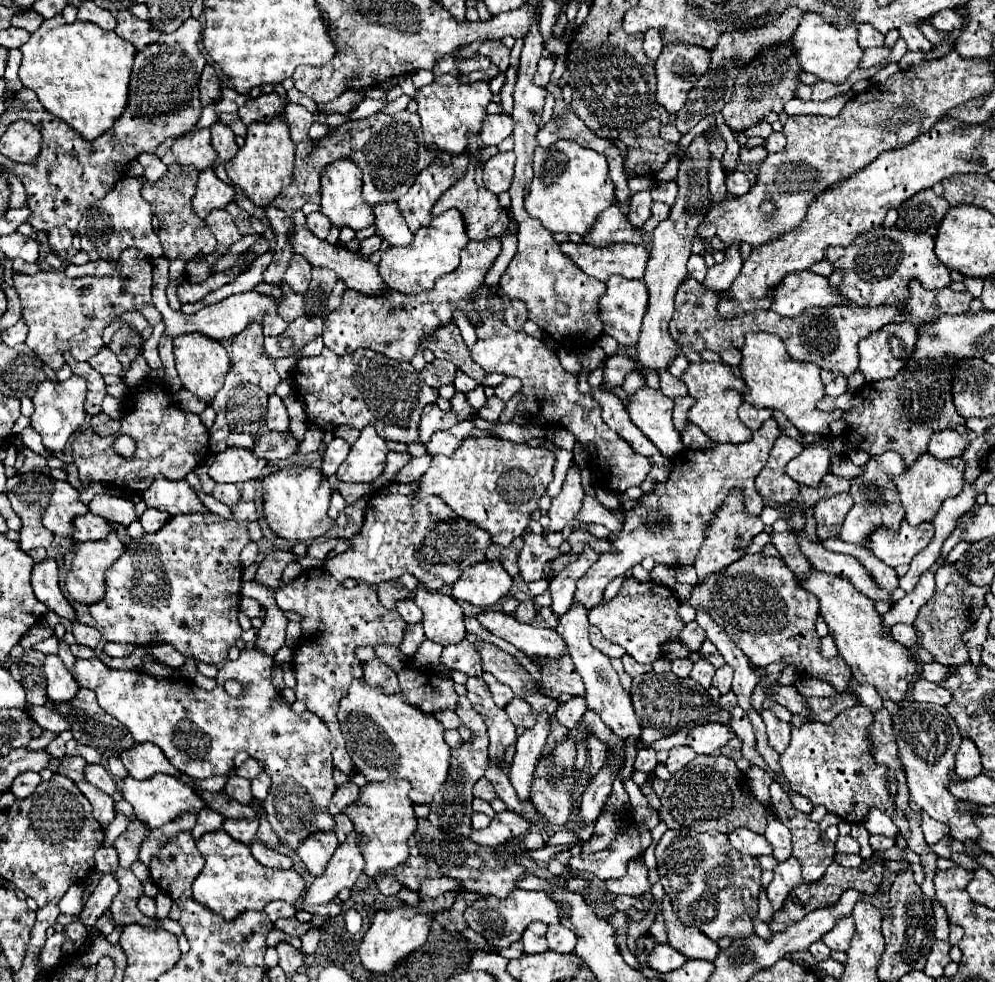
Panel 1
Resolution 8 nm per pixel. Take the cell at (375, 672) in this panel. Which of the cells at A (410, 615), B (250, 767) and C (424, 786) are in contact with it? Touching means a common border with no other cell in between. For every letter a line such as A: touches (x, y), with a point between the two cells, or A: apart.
A: apart
B: apart
C: touches (380, 686)

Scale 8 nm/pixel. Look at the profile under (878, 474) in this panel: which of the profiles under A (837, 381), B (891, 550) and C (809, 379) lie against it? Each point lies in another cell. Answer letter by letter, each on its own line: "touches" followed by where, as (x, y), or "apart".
A: apart
B: touches (882, 525)
C: apart

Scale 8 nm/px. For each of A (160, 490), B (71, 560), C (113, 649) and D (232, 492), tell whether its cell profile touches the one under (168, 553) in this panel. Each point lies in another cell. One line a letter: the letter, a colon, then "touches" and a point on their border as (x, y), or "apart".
A: touches (189, 512)
B: touches (104, 575)
C: touches (124, 642)
D: touches (237, 500)

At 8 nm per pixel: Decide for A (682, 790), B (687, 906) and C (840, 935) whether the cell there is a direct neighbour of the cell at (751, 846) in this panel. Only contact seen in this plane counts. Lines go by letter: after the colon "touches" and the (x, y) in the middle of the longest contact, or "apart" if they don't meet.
A: touches (747, 828)
B: touches (737, 850)
C: apart

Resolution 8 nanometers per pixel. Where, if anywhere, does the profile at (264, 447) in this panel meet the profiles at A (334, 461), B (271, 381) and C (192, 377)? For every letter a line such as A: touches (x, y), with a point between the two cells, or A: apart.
A: apart
B: apart
C: apart

